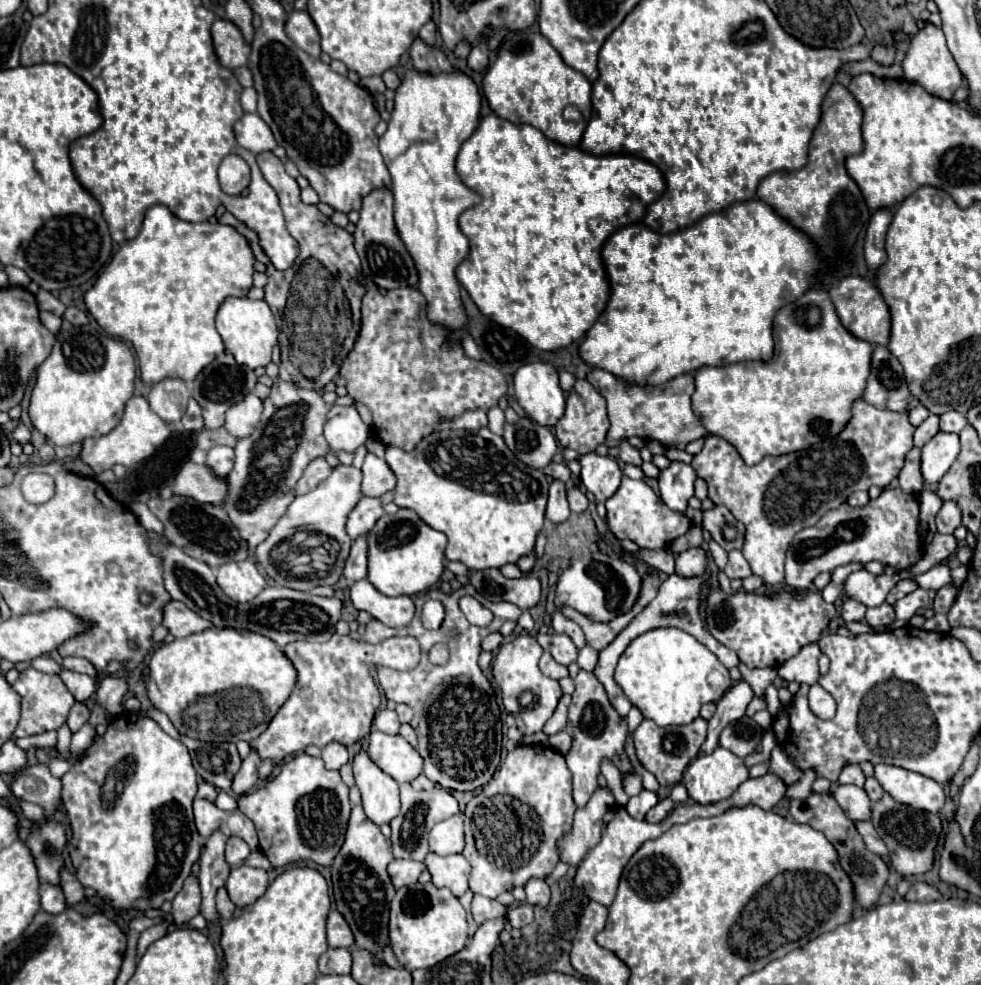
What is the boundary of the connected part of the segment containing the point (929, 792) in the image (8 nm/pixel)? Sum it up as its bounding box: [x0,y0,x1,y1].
[875,763,945,813]

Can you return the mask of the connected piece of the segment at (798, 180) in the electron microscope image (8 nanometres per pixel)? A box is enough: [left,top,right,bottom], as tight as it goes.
[757,83,869,261]

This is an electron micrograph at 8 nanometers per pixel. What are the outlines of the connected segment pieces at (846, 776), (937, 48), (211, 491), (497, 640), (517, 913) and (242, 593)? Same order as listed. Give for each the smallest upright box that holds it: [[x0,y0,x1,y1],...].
[[839,765,865,787],[901,23,963,99],[173,461,227,505],[481,633,503,651],[505,903,533,929],[217,559,267,603]]

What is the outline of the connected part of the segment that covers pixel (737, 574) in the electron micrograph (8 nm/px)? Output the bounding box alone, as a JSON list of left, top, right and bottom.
[723,551,753,579]

